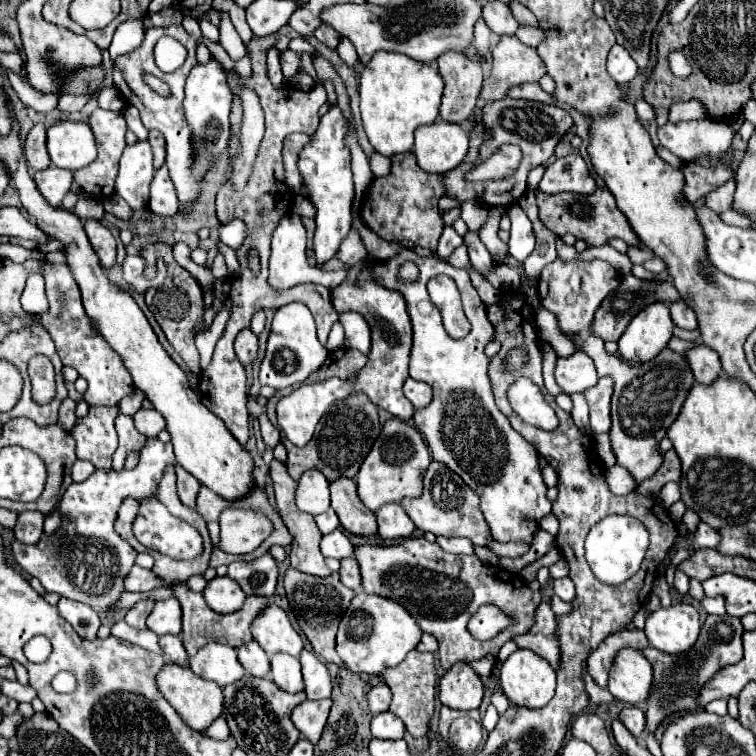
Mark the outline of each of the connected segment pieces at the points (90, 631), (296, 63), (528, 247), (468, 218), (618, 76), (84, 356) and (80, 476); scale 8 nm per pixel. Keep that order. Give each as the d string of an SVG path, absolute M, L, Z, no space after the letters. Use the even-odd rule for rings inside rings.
M61 598L59 604L59 614L75 628L75 632L83 638L83 640L95 640L97 638L97 630L101 626L99 614L77 600L69 600L69 598Z
M283 50L281 52L281 68L283 68L283 76L289 80L289 78L293 78L297 72L299 72L299 68L301 68L301 58L299 58L299 54L295 54L295 52L291 52L291 50Z
M511 204L511 208L505 210L505 216L511 218L511 236L509 236L509 242L507 242L509 254L515 260L525 262L525 258L535 248L535 234L533 234L531 220L525 216L525 212L519 204Z
M462 202L460 206L462 220L465 220L465 224L469 226L469 230L473 232L479 232L479 228L483 226L485 218L487 218L487 212L489 208L479 204L479 202Z
M615 44L615 46L611 48L611 52L609 52L607 70L609 70L609 74L613 76L613 80L615 80L617 84L627 84L627 82L631 82L631 80L637 76L637 64L635 64L635 60L633 60L631 54L629 54L623 46L619 46L619 44Z
M47 264L47 276L45 276L45 290L49 298L49 312L37 314L37 322L43 324L55 346L61 362L65 366L73 366L79 376L87 380L87 392L83 398L93 406L115 406L119 400L135 390L133 378L123 364L123 358L103 340L103 336L93 326L91 318L87 316L83 304L81 304L81 292L79 286L69 270L67 264Z
M77 460L77 462L73 464L73 482L83 482L83 480L87 480L93 472L95 472L95 466L93 466L91 462L87 462L87 460Z

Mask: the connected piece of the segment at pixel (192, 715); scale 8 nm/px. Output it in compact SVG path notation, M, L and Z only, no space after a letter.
M165 664L159 674L155 676L157 690L163 694L163 698L177 710L177 714L195 730L207 730L211 722L221 716L223 712L223 692L215 682L203 680L191 672L191 668Z

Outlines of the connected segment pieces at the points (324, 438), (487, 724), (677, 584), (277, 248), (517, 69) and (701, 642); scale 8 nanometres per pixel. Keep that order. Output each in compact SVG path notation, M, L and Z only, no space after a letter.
M355 392L355 394L347 396L345 400L339 400L337 404L333 404L331 412L325 414L323 420L317 424L315 436L307 446L297 448L287 438L281 438L281 442L285 444L285 448L289 452L287 470L289 470L291 478L295 478L295 480L299 480L299 476L311 468L319 470L329 482L339 476L355 478L361 462L365 460L365 456L371 450L373 442L377 440L379 432L381 432L381 424L379 424L377 406L371 404L371 400L367 400L367 396L363 392Z
M489 704L487 706L487 710L485 710L485 716L483 716L483 728L487 730L487 732L491 732L493 728L495 728L495 724L497 724L497 720L499 720L499 714L497 714L497 710L495 710L495 706L493 704Z
M675 570L675 582L673 582L673 588L675 588L681 596L689 594L689 576L683 574L683 572L679 572L679 570Z
M293 212L283 216L279 226L275 228L275 236L271 238L271 258L269 258L269 286L275 290L287 290L305 282L315 282L321 286L327 286L329 290L337 288L339 282L345 280L347 276L347 266L340 270L326 270L321 268L311 268L305 258L305 228L301 224L301 218Z
M501 36L499 44L491 50L491 56L493 56L493 68L491 68L489 78L483 80L483 92L479 96L477 110L475 110L477 120L481 116L481 106L487 100L501 100L501 98L505 98L505 94L511 86L519 86L519 84L527 84L527 82L539 82L547 74L547 66L541 60L541 56L537 56L537 50L523 44L517 36Z
M707 616L707 620L701 626L701 634L695 642L693 648L689 648L687 652L681 654L671 654L667 656L667 652L659 652L657 648L647 646L643 650L643 656L651 662L653 666L653 684L651 684L651 692L647 698L647 724L645 724L645 732L647 734L655 734L657 728L661 726L663 720L671 720L677 716L683 716L687 712L699 710L699 692L701 688L725 666L737 664L743 656L743 646L741 646L741 634L743 634L743 626L739 622L739 618L733 616Z

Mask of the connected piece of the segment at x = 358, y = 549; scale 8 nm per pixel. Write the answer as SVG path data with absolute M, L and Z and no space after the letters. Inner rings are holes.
M411 536L405 544L397 546L355 546L355 560L361 570L361 584L367 594L377 594L401 604L419 624L439 642L439 662L449 670L455 662L469 662L479 676L489 676L497 660L499 648L517 634L523 634L533 624L533 612L541 600L539 592L531 592L519 574L509 574L503 568L481 564L475 556L447 554L437 544L427 542L423 536ZM483 604L495 604L505 616L513 620L507 632L499 632L491 640L475 640L467 630L469 618Z

